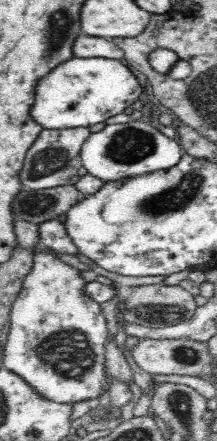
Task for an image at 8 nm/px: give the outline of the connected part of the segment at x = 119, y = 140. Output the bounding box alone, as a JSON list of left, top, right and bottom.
[80,120,184,183]

